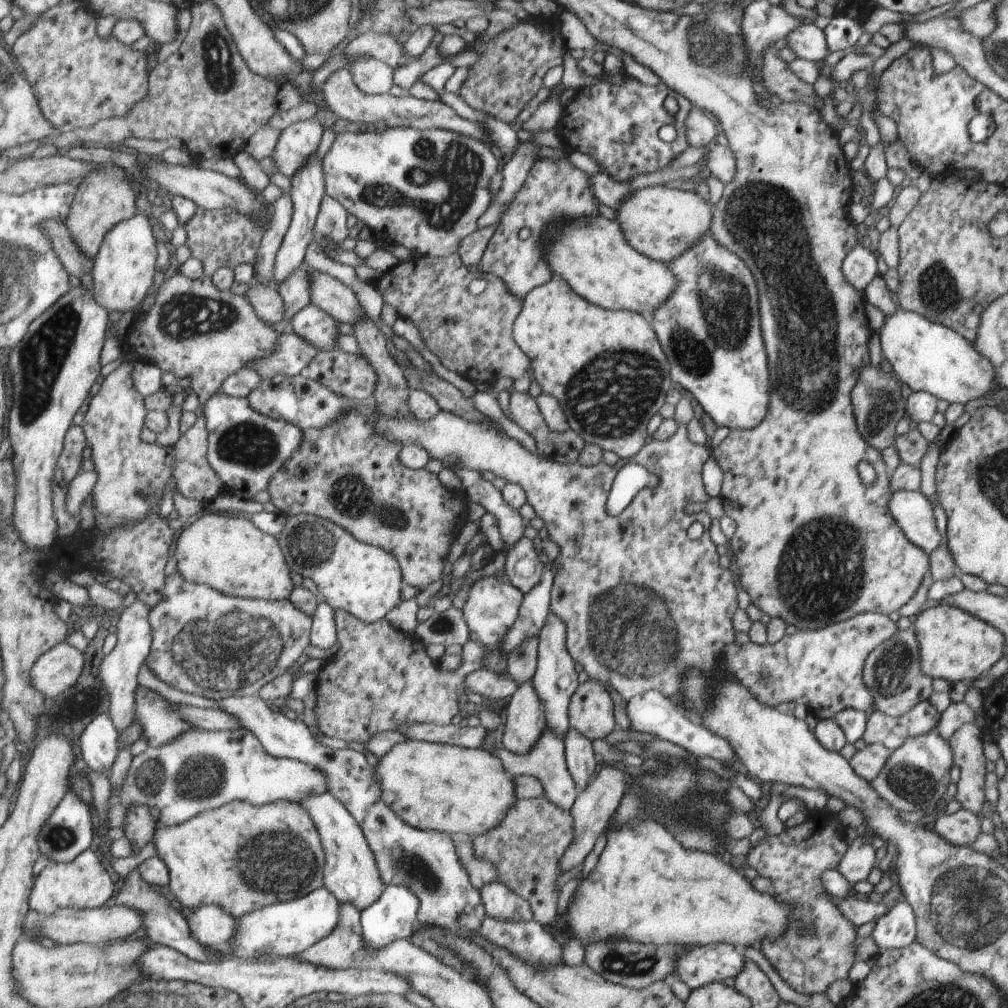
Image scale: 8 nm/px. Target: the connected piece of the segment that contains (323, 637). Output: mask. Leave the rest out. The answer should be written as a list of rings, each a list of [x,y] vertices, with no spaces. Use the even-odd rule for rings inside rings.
[[[323,600],[312,614],[311,644],[317,648],[323,648],[326,652],[330,652],[329,648],[338,642],[335,611],[329,603]]]

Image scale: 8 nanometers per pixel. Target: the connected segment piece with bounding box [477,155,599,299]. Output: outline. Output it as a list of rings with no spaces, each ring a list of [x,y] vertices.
[[[567,155],[553,160],[539,157],[500,216],[477,269],[502,279],[510,293],[522,299],[531,289],[546,283],[553,275],[542,253],[544,246],[540,245],[546,225],[554,219],[571,223],[584,217],[595,217],[599,215],[597,204],[590,176],[571,165]]]

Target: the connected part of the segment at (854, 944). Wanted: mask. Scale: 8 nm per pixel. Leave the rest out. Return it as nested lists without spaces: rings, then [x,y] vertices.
[[[824,807],[806,810],[803,823],[760,840],[746,855],[747,864],[755,869],[758,876],[773,883],[774,898],[794,906],[789,932],[776,941],[761,942],[759,949],[781,980],[791,990],[804,995],[831,990],[835,982],[843,982],[843,978],[847,978],[855,958],[860,959],[861,938],[855,933],[859,926],[853,926],[843,918],[822,887],[821,874],[827,869],[835,869],[848,847],[843,841],[845,827],[834,818],[834,814],[827,812],[826,816],[826,812]]]

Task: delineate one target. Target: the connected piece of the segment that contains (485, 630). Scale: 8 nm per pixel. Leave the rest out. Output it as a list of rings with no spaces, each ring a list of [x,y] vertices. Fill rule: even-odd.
[[[506,574],[501,576],[483,576],[472,582],[466,601],[462,606],[462,615],[470,629],[471,641],[480,642],[487,650],[485,670],[505,673],[506,657],[500,652],[500,640],[515,620],[522,595],[509,581]]]

